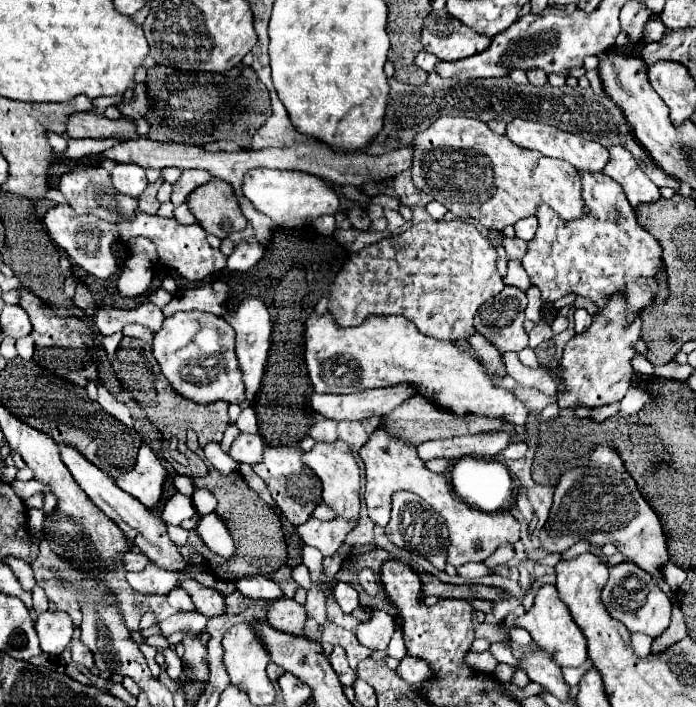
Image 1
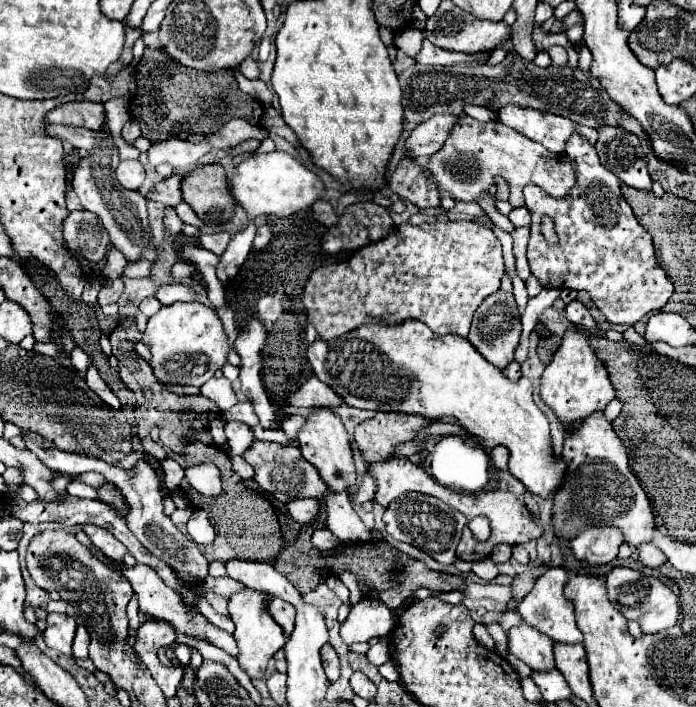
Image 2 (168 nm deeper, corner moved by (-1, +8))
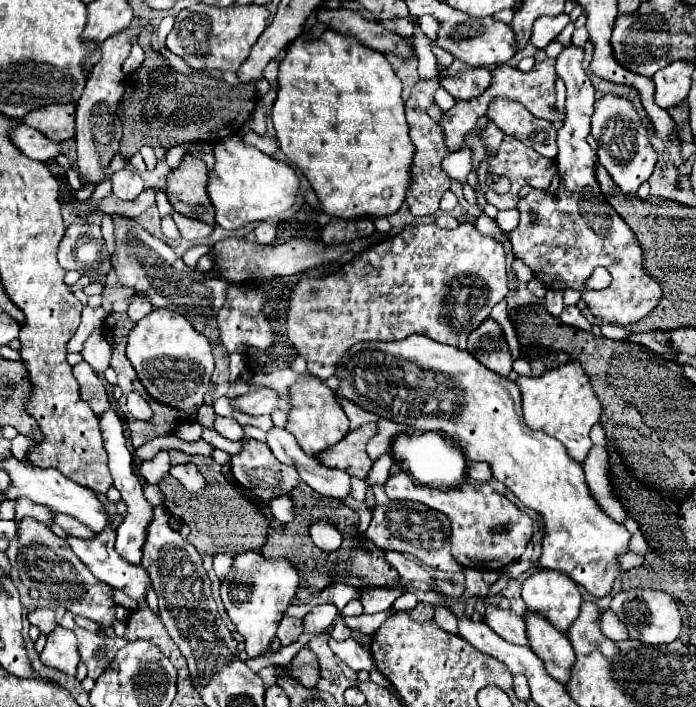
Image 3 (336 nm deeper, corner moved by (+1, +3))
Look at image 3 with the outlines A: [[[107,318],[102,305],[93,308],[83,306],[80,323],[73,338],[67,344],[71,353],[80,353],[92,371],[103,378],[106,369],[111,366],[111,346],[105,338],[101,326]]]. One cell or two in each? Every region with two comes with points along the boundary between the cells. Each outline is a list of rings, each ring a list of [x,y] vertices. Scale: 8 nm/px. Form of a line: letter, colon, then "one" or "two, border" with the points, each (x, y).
A: two, border (100, 327), (96, 327), (87, 336), (82, 343), (80, 352)

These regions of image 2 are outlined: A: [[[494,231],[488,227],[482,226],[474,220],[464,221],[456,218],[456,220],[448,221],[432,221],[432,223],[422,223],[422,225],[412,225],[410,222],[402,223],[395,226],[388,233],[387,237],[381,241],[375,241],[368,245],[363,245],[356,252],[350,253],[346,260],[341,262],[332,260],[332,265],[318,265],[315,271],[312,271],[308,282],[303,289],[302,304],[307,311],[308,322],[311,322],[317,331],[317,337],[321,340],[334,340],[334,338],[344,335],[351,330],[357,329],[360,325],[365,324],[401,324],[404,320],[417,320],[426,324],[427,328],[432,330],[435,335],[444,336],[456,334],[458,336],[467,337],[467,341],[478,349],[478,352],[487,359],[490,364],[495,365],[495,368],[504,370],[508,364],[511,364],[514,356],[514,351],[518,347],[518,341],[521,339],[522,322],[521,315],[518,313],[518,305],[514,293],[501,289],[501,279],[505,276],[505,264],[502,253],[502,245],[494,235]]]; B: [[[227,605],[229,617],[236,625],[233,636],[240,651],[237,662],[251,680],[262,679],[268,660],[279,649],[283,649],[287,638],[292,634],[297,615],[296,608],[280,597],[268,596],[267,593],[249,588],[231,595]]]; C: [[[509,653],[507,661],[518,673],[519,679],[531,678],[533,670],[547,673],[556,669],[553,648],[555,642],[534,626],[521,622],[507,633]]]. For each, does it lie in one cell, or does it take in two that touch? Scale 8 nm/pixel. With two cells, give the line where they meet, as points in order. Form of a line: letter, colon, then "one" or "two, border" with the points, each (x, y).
A: two, border (500, 288), (492, 292), (477, 306), (473, 313), (467, 336)
B: two, border (268, 596), (265, 608), (287, 637)
C: two, border (509, 652), (522, 660), (532, 670)

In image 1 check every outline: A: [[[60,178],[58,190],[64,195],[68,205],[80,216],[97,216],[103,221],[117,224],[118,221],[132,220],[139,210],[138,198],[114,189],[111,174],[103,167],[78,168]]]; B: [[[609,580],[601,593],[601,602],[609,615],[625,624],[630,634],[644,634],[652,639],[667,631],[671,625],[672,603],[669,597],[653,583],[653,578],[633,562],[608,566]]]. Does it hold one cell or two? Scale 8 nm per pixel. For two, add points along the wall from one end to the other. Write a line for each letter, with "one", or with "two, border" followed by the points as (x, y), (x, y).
A: one
B: one

